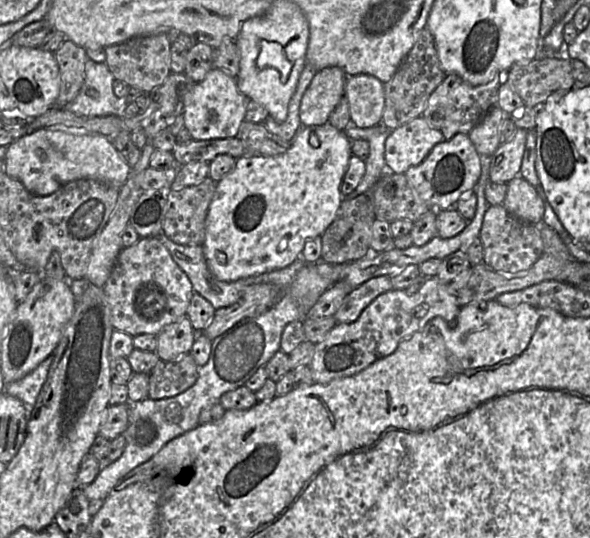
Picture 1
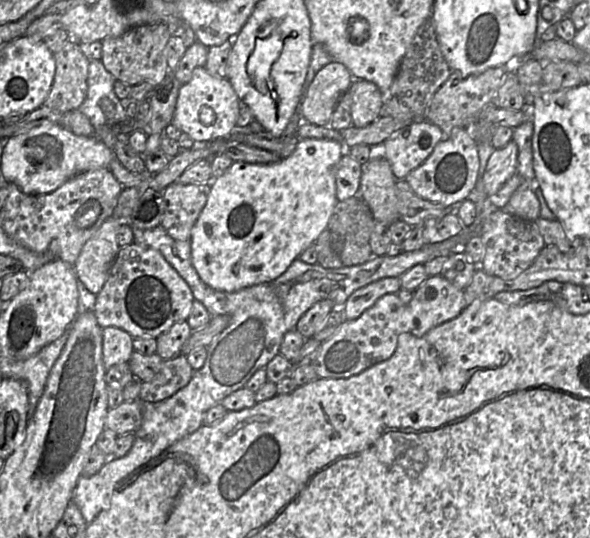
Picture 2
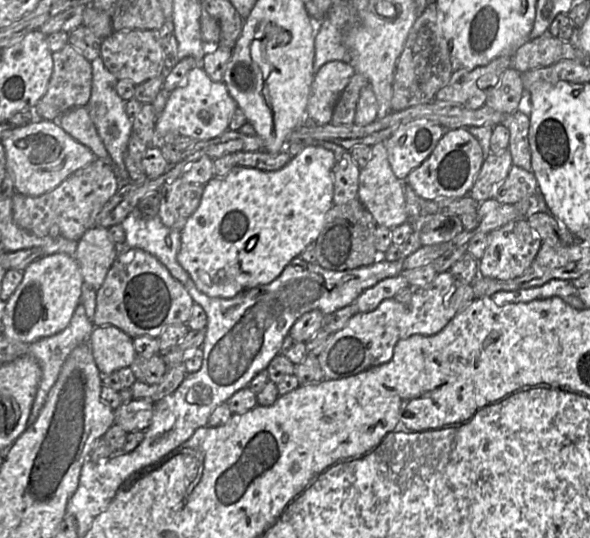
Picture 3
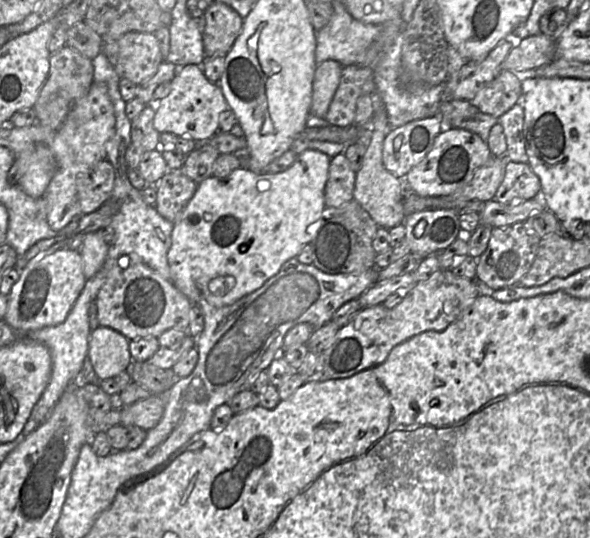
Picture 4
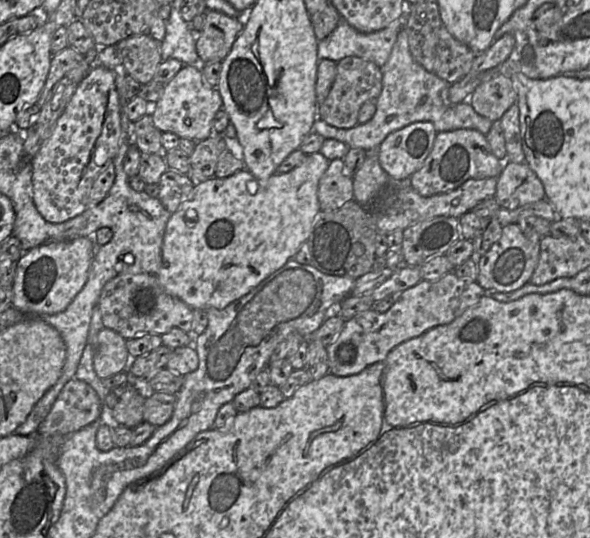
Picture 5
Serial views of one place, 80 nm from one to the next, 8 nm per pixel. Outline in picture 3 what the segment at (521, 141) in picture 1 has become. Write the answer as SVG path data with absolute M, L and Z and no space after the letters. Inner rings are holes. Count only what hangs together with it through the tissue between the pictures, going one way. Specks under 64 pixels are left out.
M509 149L500 153L490 153L477 174L468 195L480 202L480 204L483 201L495 198L512 165Z

